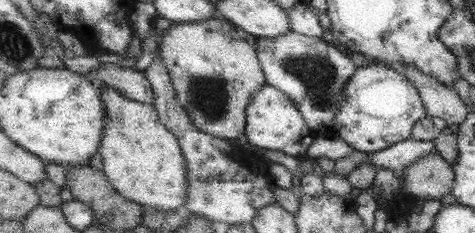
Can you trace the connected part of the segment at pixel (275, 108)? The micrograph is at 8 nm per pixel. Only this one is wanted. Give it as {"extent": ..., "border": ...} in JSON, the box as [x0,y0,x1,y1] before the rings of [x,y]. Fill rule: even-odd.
{"extent":[245,84,314,159],"border":[[[266,84],[260,92],[256,92],[256,97],[247,109],[245,136],[250,145],[258,148],[280,150],[288,156],[302,159],[307,155],[310,144],[314,142],[314,139],[311,139],[313,133],[304,115],[300,113],[291,97],[270,84]]]}

